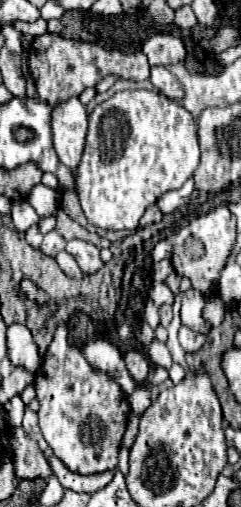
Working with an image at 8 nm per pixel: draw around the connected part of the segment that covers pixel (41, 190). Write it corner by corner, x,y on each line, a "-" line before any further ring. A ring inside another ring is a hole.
36,185
28,195
28,203
36,209
38,217
50,217
58,211
58,191
46,185

